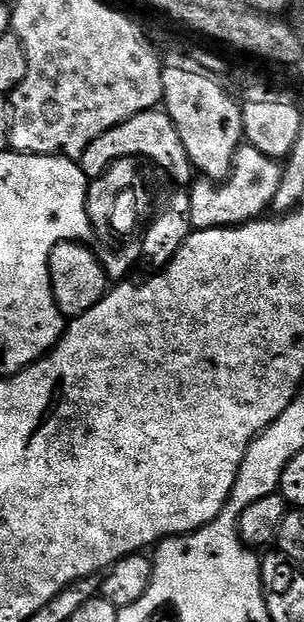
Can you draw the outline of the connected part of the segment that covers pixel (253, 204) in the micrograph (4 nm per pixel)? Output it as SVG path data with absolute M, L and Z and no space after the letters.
M250 145L240 146L226 179L218 183L199 177L191 183L189 194L194 230L239 227L242 223L254 223L256 219L266 216L271 211L273 197L277 197L282 172L282 166L265 153L261 153L261 149Z

